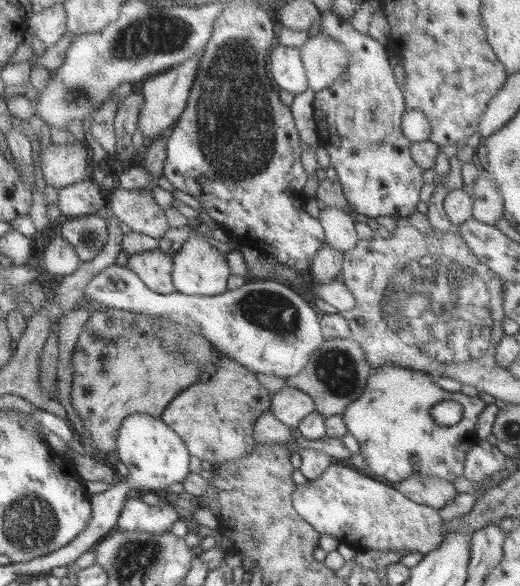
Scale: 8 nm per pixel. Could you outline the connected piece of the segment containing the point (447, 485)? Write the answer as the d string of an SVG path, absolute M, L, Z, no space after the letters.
M418 473L392 485L409 500L437 509L444 508L459 493L453 482L445 482L436 476L423 476Z

